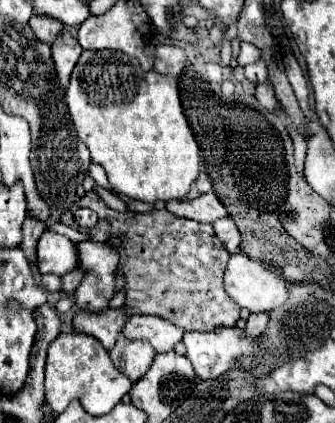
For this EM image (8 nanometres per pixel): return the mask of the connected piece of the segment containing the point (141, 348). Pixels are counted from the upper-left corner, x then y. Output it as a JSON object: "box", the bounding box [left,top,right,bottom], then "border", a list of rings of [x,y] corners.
{"box":[109,333,155,381],"border":[[[119,333],[115,347],[109,351],[113,363],[131,379],[137,381],[153,361],[155,349],[145,339],[127,339],[123,333]]]}

